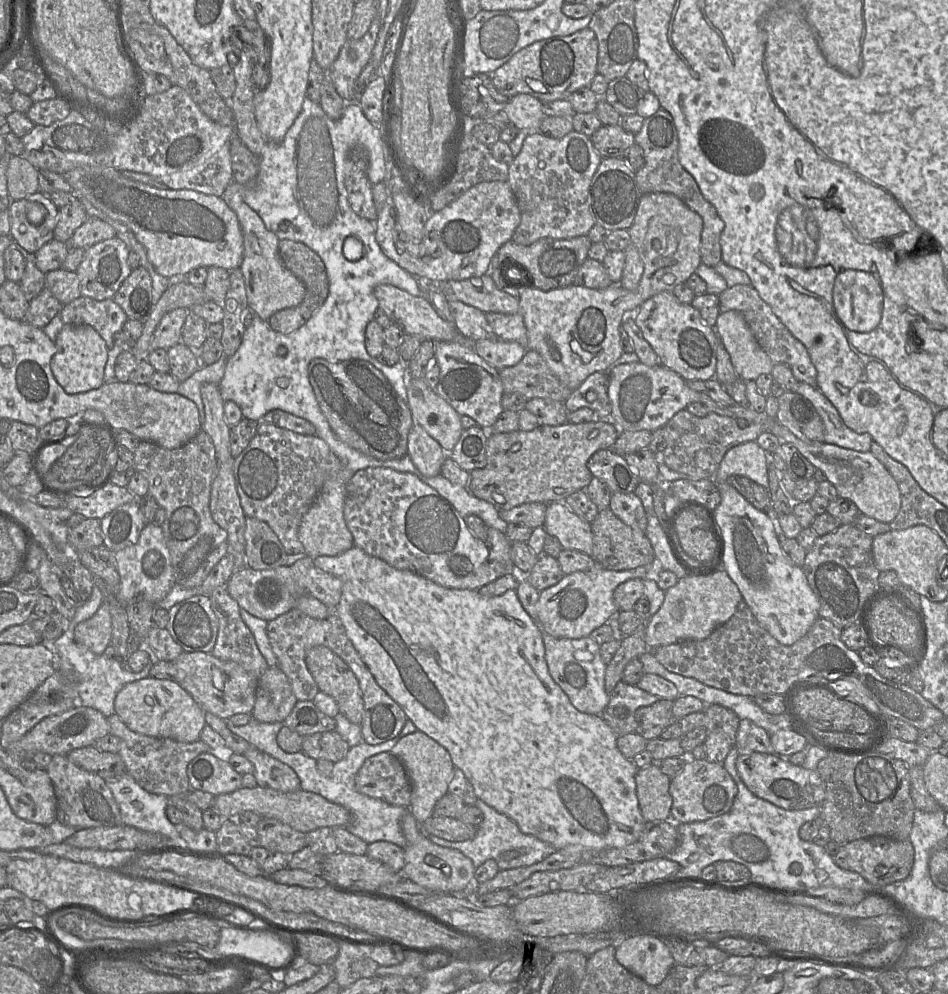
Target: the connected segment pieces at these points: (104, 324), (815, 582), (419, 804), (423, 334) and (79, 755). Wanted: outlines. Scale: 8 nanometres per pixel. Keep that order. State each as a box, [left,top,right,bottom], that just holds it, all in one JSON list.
[[59,296,128,349],[803,524,881,629],[390,729,455,824],[374,284,467,342],[67,745,127,781]]

